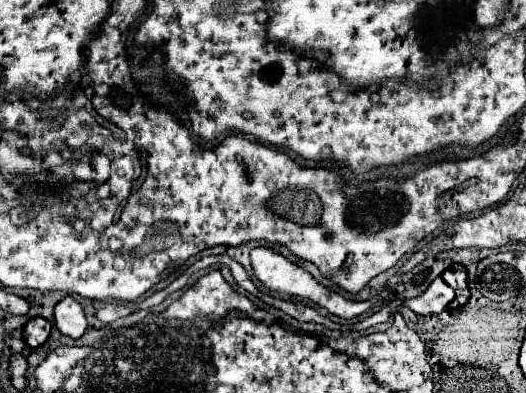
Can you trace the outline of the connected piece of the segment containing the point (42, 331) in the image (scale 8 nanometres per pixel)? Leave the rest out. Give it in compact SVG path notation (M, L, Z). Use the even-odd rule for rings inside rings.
M33 317L27 321L27 325L23 329L25 343L31 347L41 347L49 339L49 331L51 331L51 323L47 319Z

